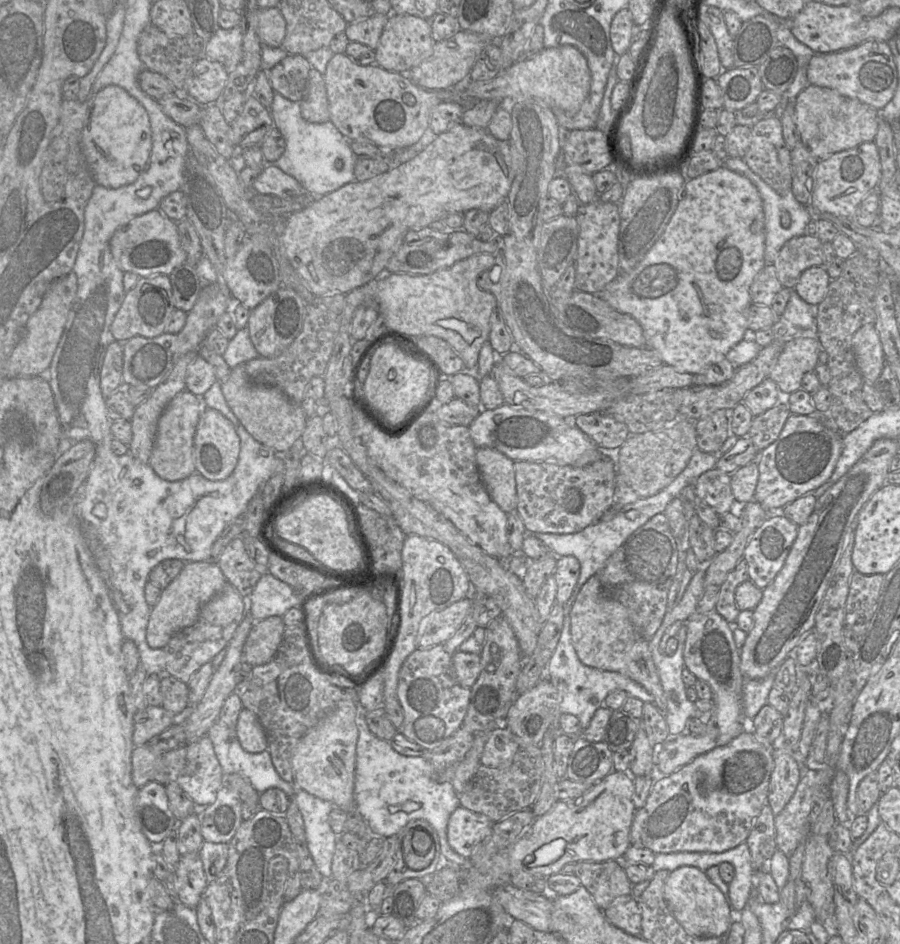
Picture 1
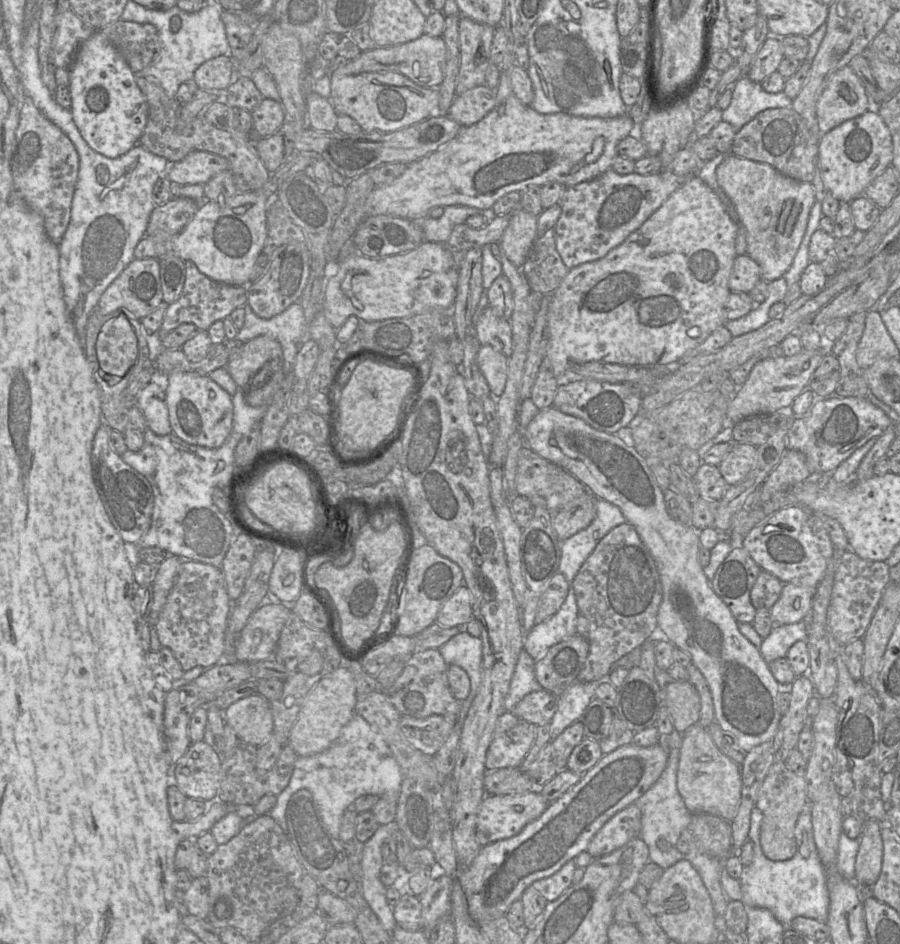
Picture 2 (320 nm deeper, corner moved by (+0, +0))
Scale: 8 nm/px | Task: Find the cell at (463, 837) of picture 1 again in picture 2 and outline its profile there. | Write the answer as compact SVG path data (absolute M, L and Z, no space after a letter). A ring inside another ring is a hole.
M539 789L518 795L486 795L477 814L477 842L482 847L517 835L527 824L539 818L549 804Z

